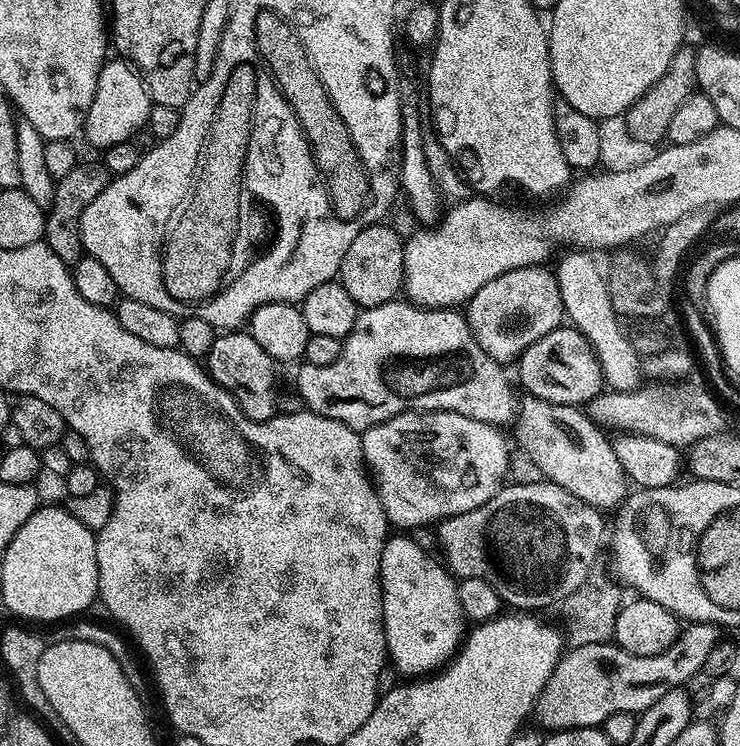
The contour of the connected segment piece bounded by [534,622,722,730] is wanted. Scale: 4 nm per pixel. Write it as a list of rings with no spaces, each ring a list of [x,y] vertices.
[[[689,623],[677,636],[676,641],[662,654],[639,656],[622,650],[614,642],[602,644],[578,644],[569,647],[561,656],[550,682],[546,682],[543,694],[536,700],[535,719],[540,719],[545,729],[563,730],[566,728],[594,728],[607,725],[614,714],[645,712],[662,694],[675,688],[684,688],[691,676],[700,676],[704,663],[717,646],[722,643],[721,625]]]

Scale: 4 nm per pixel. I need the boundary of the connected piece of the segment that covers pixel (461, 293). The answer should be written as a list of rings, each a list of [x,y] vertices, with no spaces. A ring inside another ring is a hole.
[[[476,194],[463,202],[453,203],[452,209],[443,213],[442,221],[436,227],[420,230],[424,232],[416,232],[405,239],[403,291],[411,303],[419,304],[422,308],[455,309],[457,305],[467,305],[469,299],[478,294],[486,282],[494,282],[498,274],[545,263],[544,259],[552,252],[552,232],[547,222],[507,212],[492,200],[495,199]]]

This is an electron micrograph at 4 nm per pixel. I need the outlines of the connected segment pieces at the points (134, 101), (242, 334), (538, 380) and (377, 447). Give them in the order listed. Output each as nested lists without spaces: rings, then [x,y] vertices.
[[[109,59],[98,74],[98,86],[94,94],[94,102],[90,102],[90,110],[84,119],[83,139],[88,139],[97,150],[110,146],[118,146],[118,142],[126,142],[135,137],[139,128],[148,123],[148,115],[152,109],[152,98],[148,95],[148,86],[143,76],[127,59]]]
[[[228,330],[217,335],[206,357],[208,375],[215,384],[219,384],[234,397],[236,405],[251,420],[268,420],[277,415],[276,368],[277,365],[268,357],[266,350],[254,342],[252,333],[247,330]]]
[[[561,326],[555,328],[550,334],[538,338],[525,350],[518,358],[520,364],[520,384],[519,387],[528,391],[529,397],[545,400],[551,404],[575,404],[577,406],[587,405],[595,396],[600,395],[605,387],[604,375],[600,369],[600,363],[596,358],[596,352],[593,351],[588,339],[571,326]]]
[[[403,412],[362,433],[364,463],[375,483],[389,525],[411,530],[482,506],[506,483],[508,444],[499,427],[453,412]]]

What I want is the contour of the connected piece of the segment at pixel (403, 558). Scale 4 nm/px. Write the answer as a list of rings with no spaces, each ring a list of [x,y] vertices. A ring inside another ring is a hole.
[[[389,535],[380,563],[384,633],[388,660],[405,677],[420,678],[431,674],[456,655],[466,632],[456,585],[447,567],[431,551],[416,545],[411,535]]]

